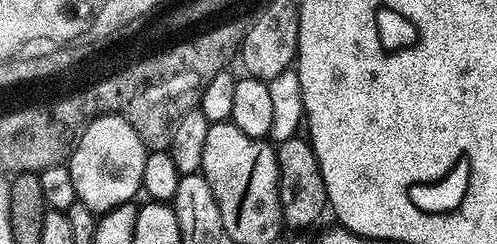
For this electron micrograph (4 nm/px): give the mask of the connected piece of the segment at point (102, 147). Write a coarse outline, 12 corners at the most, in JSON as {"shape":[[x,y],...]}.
{"shape":[[98,115],[67,166],[95,213],[132,203],[147,148],[131,120]]}

